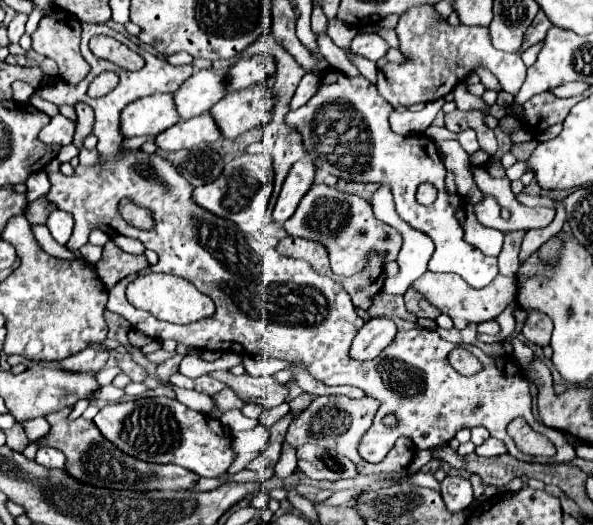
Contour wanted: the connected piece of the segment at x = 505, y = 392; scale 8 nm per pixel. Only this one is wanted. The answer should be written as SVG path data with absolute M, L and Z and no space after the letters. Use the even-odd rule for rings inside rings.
M82 24L82 34L86 34L86 62L92 68L90 74L76 86L60 78L32 92L32 96L48 100L56 106L76 106L78 102L90 104L96 114L92 134L98 138L98 150L102 160L106 162L102 166L78 165L74 170L74 176L64 176L62 172L50 174L52 188L46 194L50 202L54 202L60 210L70 212L74 218L74 230L68 240L70 250L80 250L88 242L88 234L98 224L116 226L118 234L138 238L146 248L152 248L160 256L158 264L149 266L146 274L166 272L180 276L192 282L202 294L210 296L216 304L214 316L192 324L170 324L154 318L150 312L138 312L134 306L128 306L126 286L139 275L144 275L144 272L140 271L122 278L116 284L116 292L108 292L108 310L124 316L132 324L132 328L144 332L146 336L158 342L176 340L198 350L272 356L304 366L308 374L312 374L316 380L328 386L348 384L362 388L366 396L376 398L380 402L372 428L366 430L358 444L358 454L368 462L380 462L400 436L410 438L416 448L432 448L452 440L460 428L474 426L484 426L494 438L506 444L510 456L522 462L558 464L576 458L574 446L570 446L558 430L536 422L532 414L532 396L528 390L528 380L518 372L518 366L510 358L508 364L498 360L494 362L480 348L464 344L464 348L470 350L482 362L482 370L476 376L462 376L448 364L448 352L454 350L456 344L446 342L438 336L438 332L426 328L398 332L394 344L390 344L382 352L382 356L373 360L350 358L348 348L358 330L362 328L364 320L356 312L350 312L352 300L342 288L342 284L330 280L328 276L316 274L304 260L290 260L278 254L276 248L260 246L260 242L246 238L234 222L218 218L198 208L192 202L192 186L176 172L176 168L168 160L160 158L158 154L144 154L138 150L130 156L120 156L120 110L126 104L150 94L176 92L180 84L192 74L192 66L172 66L166 60L138 48L134 42L114 32L106 24ZM98 34L122 40L130 50L138 52L146 60L144 68L138 72L128 72L94 56L88 48L88 42ZM106 70L114 72L120 78L118 86L102 98L88 98L86 88L90 80L94 80L98 74ZM122 198L132 200L140 208L148 208L152 212L154 228L140 230L130 226L118 212L118 204ZM388 412L394 412L400 418L402 426L384 428L382 416ZM518 416L522 416L532 430L544 434L556 446L554 458L526 456L514 446L514 442L506 434L506 426L510 420Z

